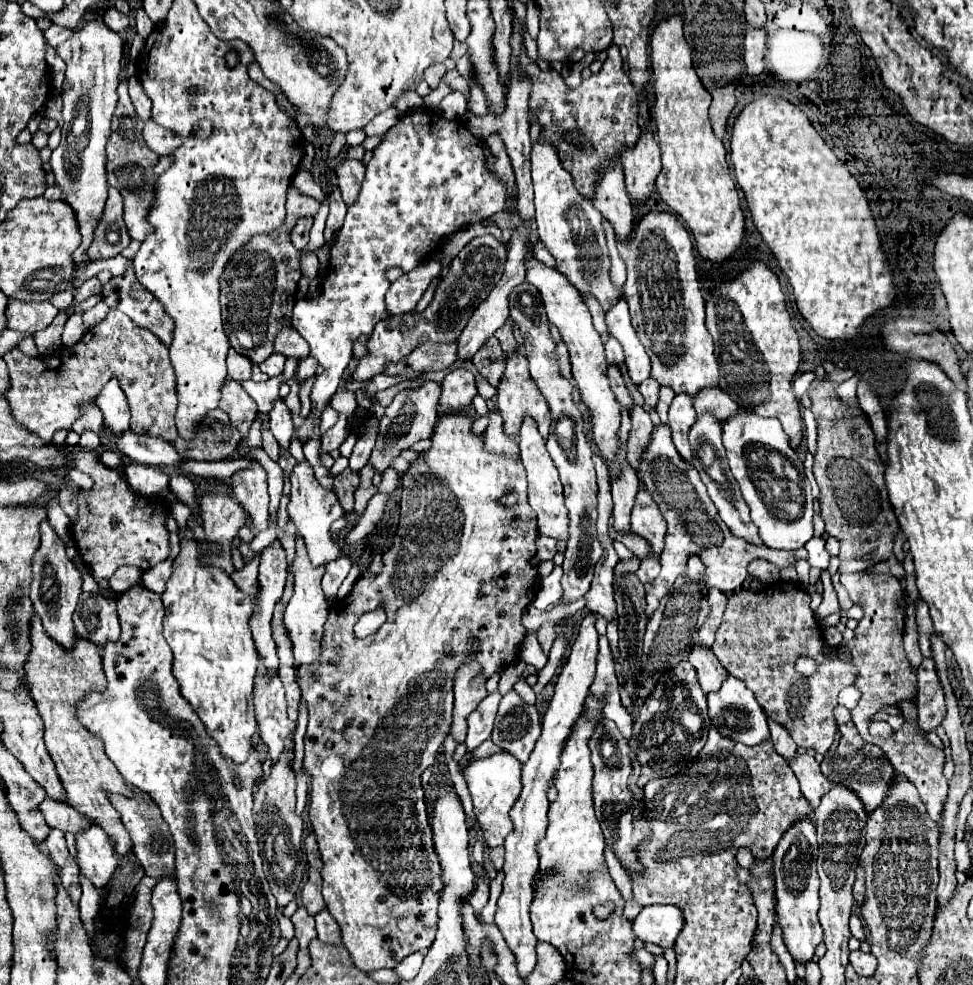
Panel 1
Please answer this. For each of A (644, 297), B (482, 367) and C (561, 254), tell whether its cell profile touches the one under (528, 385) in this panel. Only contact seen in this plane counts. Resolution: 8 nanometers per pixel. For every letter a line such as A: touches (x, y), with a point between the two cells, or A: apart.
A: apart
B: touches (503, 371)
C: apart

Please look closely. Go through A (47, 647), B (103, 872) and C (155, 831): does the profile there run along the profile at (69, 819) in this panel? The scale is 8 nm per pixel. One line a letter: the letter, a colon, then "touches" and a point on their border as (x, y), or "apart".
A: touches (78, 810)
B: touches (82, 828)
C: apart

